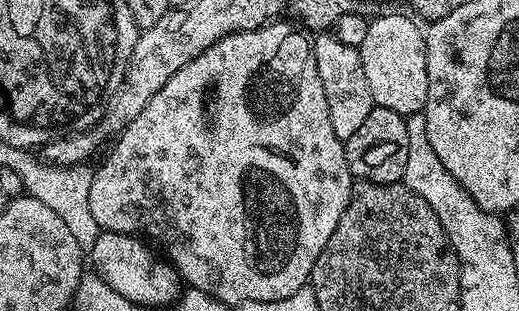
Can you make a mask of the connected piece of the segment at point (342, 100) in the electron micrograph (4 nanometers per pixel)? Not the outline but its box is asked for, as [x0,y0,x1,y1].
[312,32,374,140]

